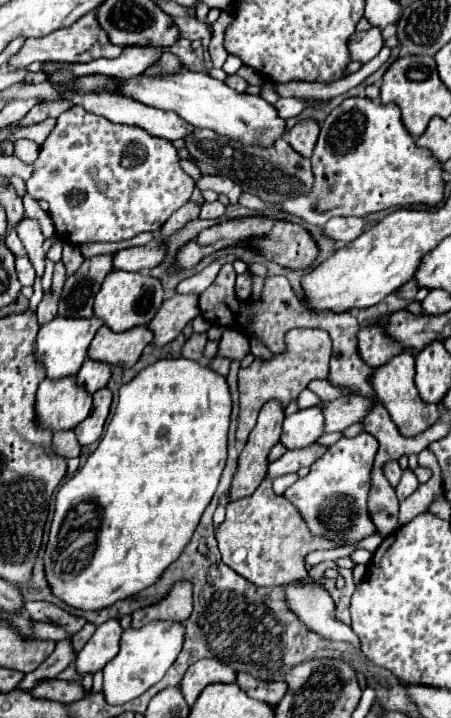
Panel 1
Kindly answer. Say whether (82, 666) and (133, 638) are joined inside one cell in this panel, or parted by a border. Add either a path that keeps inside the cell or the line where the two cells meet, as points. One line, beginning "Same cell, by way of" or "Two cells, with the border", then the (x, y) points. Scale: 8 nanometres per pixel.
Two cells, with the border (103, 670), (103, 667), (119, 653), (120, 640), (124, 629)

